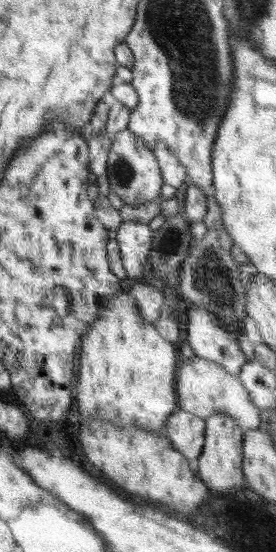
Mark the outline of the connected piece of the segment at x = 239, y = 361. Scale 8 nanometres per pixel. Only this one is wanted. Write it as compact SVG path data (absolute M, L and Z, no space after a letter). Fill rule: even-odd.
M186 306L188 343L198 359L206 359L237 376L247 363L237 337L222 327L216 315Z

